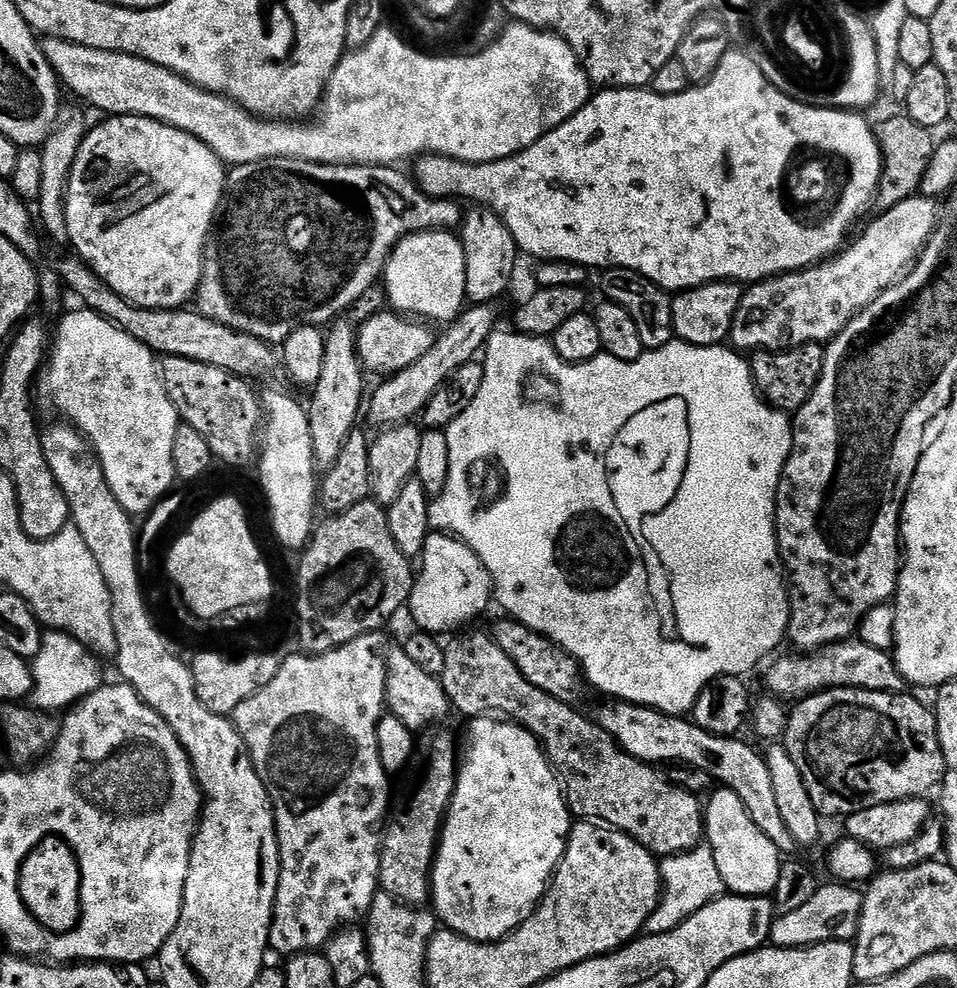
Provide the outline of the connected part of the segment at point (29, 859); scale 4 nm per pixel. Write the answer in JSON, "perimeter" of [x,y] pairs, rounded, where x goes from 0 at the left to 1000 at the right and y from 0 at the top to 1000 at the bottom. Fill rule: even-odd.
{"perimeter":[[[48,842],[46,846],[42,846],[19,872],[19,897],[27,917],[33,923],[42,925],[42,929],[50,937],[56,937],[61,941],[75,937],[82,925],[79,917],[82,917],[84,883],[73,852],[61,842]]]}

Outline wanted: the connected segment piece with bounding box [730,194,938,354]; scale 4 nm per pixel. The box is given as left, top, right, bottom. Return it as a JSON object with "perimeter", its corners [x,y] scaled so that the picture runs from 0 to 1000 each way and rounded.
{"perimeter":[[[960,196],[947,200],[947,204],[938,204],[938,209],[920,215],[916,223],[909,224],[894,244],[891,242],[885,250],[858,267],[833,275],[819,275],[815,279],[807,279],[803,283],[794,283],[791,287],[778,290],[777,301],[771,310],[771,318],[767,318],[764,351],[774,357],[785,358],[824,356],[827,352],[836,352],[840,348],[864,349],[865,345],[870,344],[902,312],[909,310],[909,306],[913,306],[917,298],[922,298],[930,288],[935,287],[956,267],[969,249],[970,242],[978,233],[978,206],[977,201]]]}

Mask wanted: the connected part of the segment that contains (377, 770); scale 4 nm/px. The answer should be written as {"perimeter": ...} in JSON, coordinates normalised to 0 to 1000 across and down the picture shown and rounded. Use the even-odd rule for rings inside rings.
{"perimeter":[[[388,640],[378,646],[370,646],[370,650],[362,650],[344,660],[333,662],[312,662],[298,667],[294,671],[290,682],[286,682],[286,690],[282,690],[270,702],[257,706],[253,715],[243,721],[240,728],[259,756],[265,775],[278,796],[284,809],[284,822],[288,826],[288,851],[293,857],[293,892],[288,902],[288,916],[284,922],[284,936],[280,942],[280,959],[285,965],[304,970],[312,964],[328,964],[338,961],[345,950],[356,940],[379,932],[389,920],[391,909],[397,899],[397,851],[399,839],[406,825],[405,789],[408,783],[399,775],[399,767],[395,763],[395,731],[403,723],[403,651],[397,640]]]}

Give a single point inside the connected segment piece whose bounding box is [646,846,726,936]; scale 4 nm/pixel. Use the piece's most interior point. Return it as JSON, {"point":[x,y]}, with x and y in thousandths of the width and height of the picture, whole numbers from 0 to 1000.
{"point":[721,891]}

